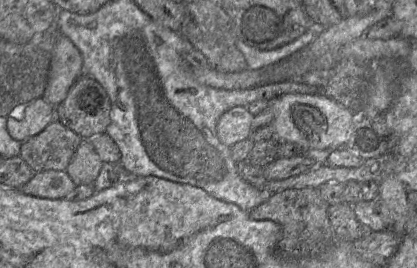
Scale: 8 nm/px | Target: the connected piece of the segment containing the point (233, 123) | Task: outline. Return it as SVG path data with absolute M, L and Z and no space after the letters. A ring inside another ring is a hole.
M237 106L221 115L216 126L219 141L231 147L249 138L254 116L246 107Z

